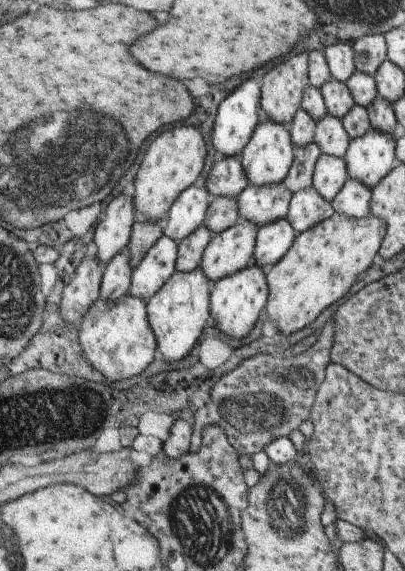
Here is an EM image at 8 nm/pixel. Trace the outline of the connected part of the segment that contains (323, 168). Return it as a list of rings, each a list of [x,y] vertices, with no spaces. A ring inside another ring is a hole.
[[[320,154],[313,171],[313,186],[324,199],[331,202],[347,180],[347,164],[344,159]]]

